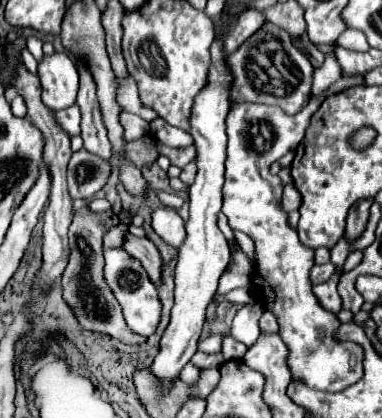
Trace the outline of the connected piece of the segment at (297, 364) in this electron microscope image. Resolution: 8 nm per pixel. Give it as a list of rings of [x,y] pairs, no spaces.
[[[364,76],[341,77],[324,95],[312,97],[298,115],[288,115],[278,109],[278,105],[254,105],[244,101],[232,105],[226,119],[228,159],[222,213],[228,217],[232,229],[246,233],[254,241],[256,267],[252,285],[258,285],[258,301],[264,309],[274,313],[280,327],[278,335],[290,349],[286,365],[290,365],[292,379],[330,393],[342,391],[362,377],[364,351],[356,343],[338,341],[334,337],[340,319],[336,313],[324,309],[312,293],[310,269],[314,267],[314,249],[302,245],[298,231],[288,223],[288,213],[282,209],[284,187],[280,177],[270,173],[270,165],[302,141],[312,113],[326,97],[363,84]]]

